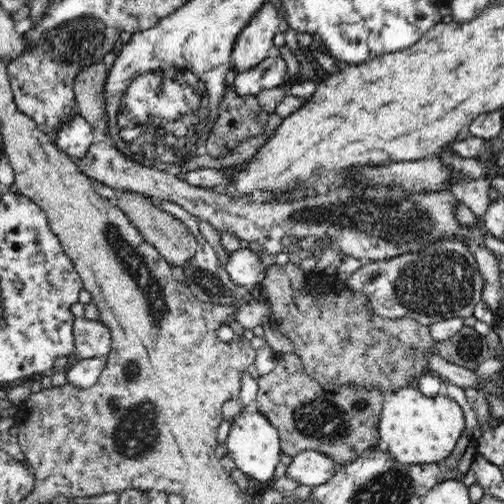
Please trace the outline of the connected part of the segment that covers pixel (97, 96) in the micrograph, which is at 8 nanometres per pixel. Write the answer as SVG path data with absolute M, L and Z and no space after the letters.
M98 61L79 70L73 80L75 106L79 108L78 114L92 125L93 130L99 130L104 134L106 125L104 120L103 86L108 71L106 64Z

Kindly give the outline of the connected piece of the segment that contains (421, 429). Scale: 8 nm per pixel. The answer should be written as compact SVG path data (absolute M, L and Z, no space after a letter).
M404 386L386 395L377 429L379 439L376 447L389 452L398 461L404 464L440 462L450 456L465 429L464 412L458 403L447 397L444 392L435 396L426 396L418 388Z

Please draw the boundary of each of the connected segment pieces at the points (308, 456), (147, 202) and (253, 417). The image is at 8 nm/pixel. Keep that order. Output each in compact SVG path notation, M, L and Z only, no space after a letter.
M302 451L292 457L286 475L295 479L299 485L318 487L329 482L340 466L328 454L318 451Z
M122 192L116 194L116 197L118 200L114 198L112 202L128 216L128 219L142 234L145 242L158 251L163 256L163 261L168 265L181 269L186 267L186 264L194 258L198 244L189 228L170 214L154 207L151 203L152 198L144 197L143 194L135 192Z
M246 408L241 417L235 417L229 435L225 440L227 454L235 462L235 468L241 470L246 477L260 483L272 483L274 473L280 462L281 442L277 430L265 418L252 409Z

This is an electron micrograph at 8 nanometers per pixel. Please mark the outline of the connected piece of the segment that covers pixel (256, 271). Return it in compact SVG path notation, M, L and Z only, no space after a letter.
M245 244L240 250L229 254L225 270L235 284L244 286L249 291L256 285L263 284L267 272L260 255Z

